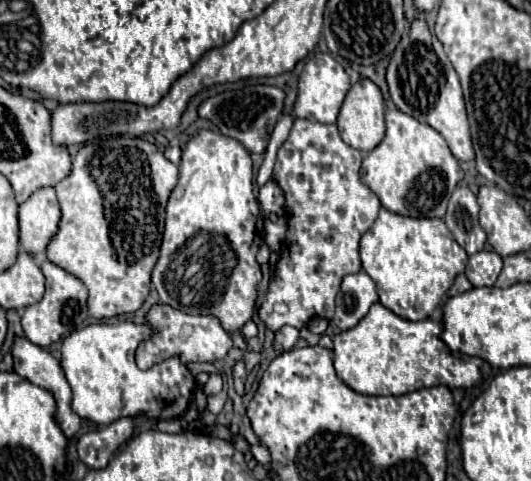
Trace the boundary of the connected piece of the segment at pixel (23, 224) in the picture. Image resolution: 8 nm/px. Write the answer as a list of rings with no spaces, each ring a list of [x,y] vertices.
[[[39,188],[19,206],[19,240],[21,248],[33,258],[45,252],[47,244],[59,230],[61,208],[53,188]]]

